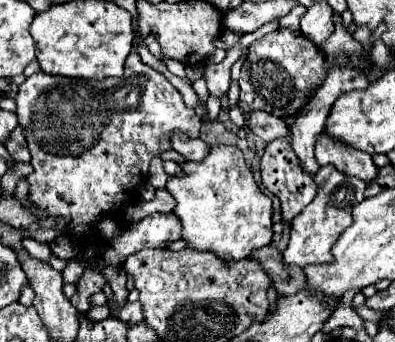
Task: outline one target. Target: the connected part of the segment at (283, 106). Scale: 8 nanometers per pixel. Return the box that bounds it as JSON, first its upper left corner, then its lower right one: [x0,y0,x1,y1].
[238,28,326,120]

